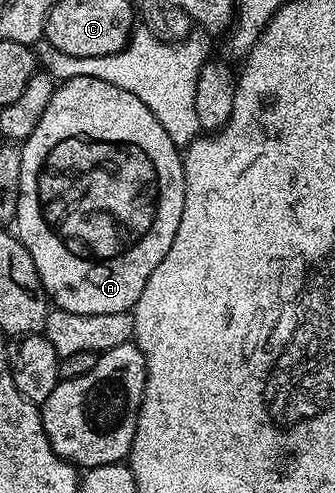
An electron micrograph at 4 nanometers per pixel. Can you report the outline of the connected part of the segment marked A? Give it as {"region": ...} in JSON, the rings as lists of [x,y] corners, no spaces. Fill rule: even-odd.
{"region":[[[72,77],[59,82],[52,93],[52,101],[48,101],[48,109],[44,109],[44,117],[40,117],[40,125],[32,129],[21,148],[16,234],[36,265],[36,273],[46,290],[49,302],[57,310],[81,315],[133,312],[136,301],[140,301],[140,293],[144,293],[144,285],[148,285],[148,277],[152,277],[152,269],[156,269],[156,265],[164,261],[164,253],[168,253],[168,248],[176,237],[176,229],[180,229],[186,192],[186,174],[182,168],[183,152],[172,141],[172,137],[168,137],[164,125],[156,121],[152,109],[148,109],[148,105],[144,105],[144,101],[136,97],[136,93],[120,89],[117,85],[108,85],[108,81],[100,81],[96,77]]]}

